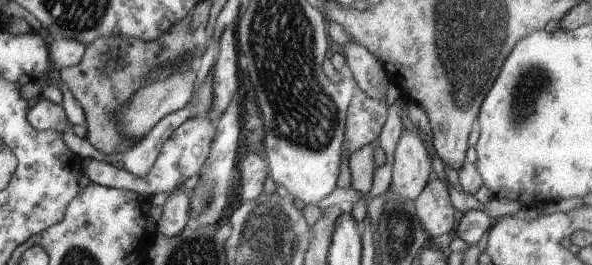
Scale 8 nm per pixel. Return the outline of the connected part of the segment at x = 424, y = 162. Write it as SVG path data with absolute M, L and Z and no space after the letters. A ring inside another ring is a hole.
M403 128L394 152L393 180L389 190L407 199L415 199L430 182L432 161L416 131Z

